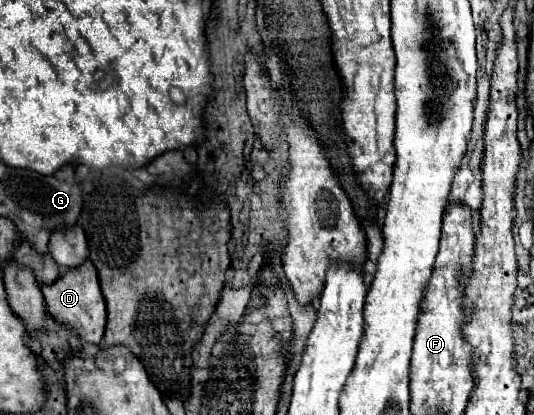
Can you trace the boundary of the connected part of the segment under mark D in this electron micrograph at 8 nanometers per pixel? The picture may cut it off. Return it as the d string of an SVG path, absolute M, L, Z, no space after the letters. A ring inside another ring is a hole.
M89 259L81 263L79 267L67 269L61 277L57 277L51 285L43 285L43 297L47 311L61 323L67 323L75 327L79 337L87 343L99 343L105 333L105 323L107 323L107 311L105 311L105 297L99 287L97 279L97 269Z

